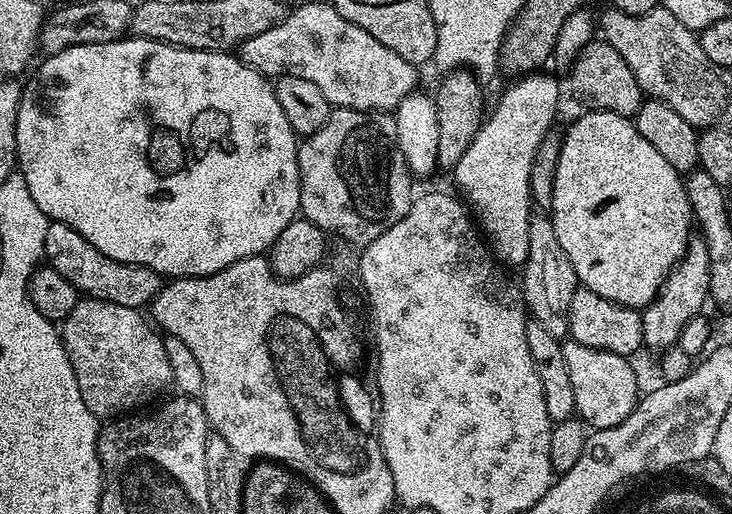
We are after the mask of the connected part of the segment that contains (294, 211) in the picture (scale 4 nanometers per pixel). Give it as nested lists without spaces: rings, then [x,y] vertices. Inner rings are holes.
[[[129,35],[127,38],[121,38],[114,42],[70,46],[58,54],[41,59],[41,61],[40,69],[36,73],[34,73],[35,71],[31,73],[31,76],[33,75],[32,81],[23,85],[24,93],[18,106],[18,154],[16,155],[18,172],[19,175],[26,178],[26,186],[30,198],[34,198],[34,206],[38,210],[42,210],[42,214],[46,214],[49,221],[65,224],[74,230],[78,230],[78,234],[82,234],[82,238],[86,238],[86,242],[90,242],[90,246],[98,246],[98,250],[102,250],[102,254],[106,254],[106,258],[114,258],[123,264],[146,266],[158,273],[161,278],[209,276],[210,274],[218,274],[218,270],[226,270],[226,266],[230,266],[242,258],[267,253],[271,249],[272,243],[278,238],[278,234],[282,234],[282,230],[286,230],[286,226],[290,226],[290,222],[297,219],[300,212],[298,137],[295,130],[290,126],[290,121],[287,120],[285,112],[282,111],[282,105],[276,97],[273,81],[269,77],[263,76],[258,70],[254,70],[249,64],[245,64],[239,55],[229,54],[228,52],[207,52],[206,50],[194,50],[193,48],[179,48],[173,44],[163,44],[157,40],[147,40],[141,36]]]

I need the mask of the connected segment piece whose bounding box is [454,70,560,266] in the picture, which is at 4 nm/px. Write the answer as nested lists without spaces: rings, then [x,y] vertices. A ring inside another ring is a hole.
[[[537,70],[509,83],[512,85],[501,94],[500,101],[493,108],[491,105],[478,134],[474,134],[474,142],[466,146],[466,154],[458,158],[454,169],[456,184],[464,191],[463,199],[479,231],[486,237],[492,255],[504,266],[523,266],[530,254],[530,220],[534,215],[530,194],[530,170],[534,166],[534,158],[538,154],[542,138],[547,132],[553,131],[555,124],[552,123],[555,122],[556,111],[560,108],[560,84],[546,73],[547,71]]]

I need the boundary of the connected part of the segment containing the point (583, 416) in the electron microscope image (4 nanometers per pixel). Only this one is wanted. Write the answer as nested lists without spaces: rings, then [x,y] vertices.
[[[568,338],[562,343],[562,358],[566,358],[570,383],[574,385],[576,416],[589,429],[613,428],[634,411],[636,401],[642,395],[642,387],[636,381],[633,361],[629,357],[610,354],[606,350],[592,350],[590,346],[582,346],[582,342]]]

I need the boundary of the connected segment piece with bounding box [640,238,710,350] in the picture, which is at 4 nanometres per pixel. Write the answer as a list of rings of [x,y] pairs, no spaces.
[[[693,238],[688,241],[688,249],[684,257],[672,267],[672,273],[660,288],[660,294],[648,303],[648,307],[640,312],[642,318],[642,334],[644,348],[660,348],[667,350],[680,343],[680,331],[690,318],[701,315],[705,311],[704,303],[709,303],[710,297],[710,250],[703,238]]]

